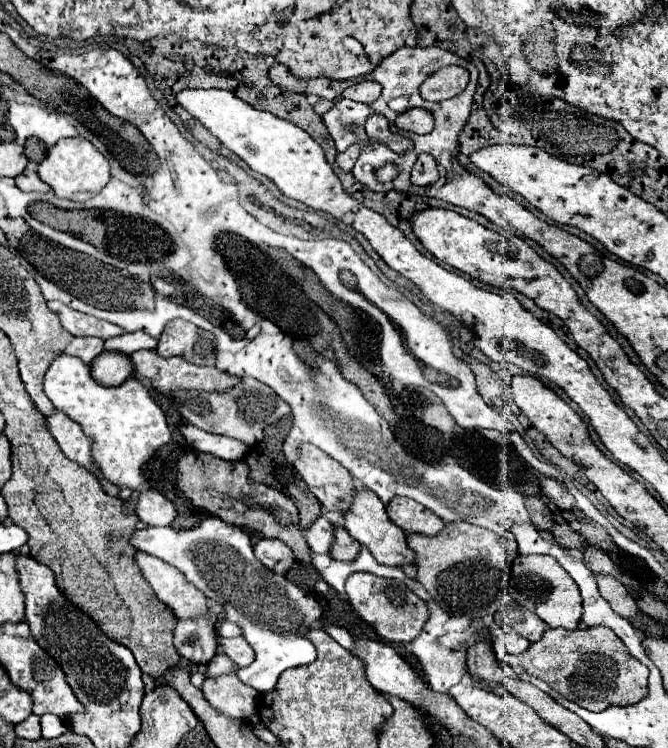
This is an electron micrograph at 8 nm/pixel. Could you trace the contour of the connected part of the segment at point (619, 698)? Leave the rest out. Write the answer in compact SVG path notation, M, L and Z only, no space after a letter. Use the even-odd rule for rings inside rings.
M605 626L575 630L549 628L543 638L531 644L523 654L509 656L507 664L519 666L531 676L541 678L563 698L591 712L601 712L609 706L631 706L647 696L649 670L633 658L615 632Z

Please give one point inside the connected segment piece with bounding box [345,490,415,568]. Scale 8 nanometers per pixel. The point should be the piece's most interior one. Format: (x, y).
(366, 521)

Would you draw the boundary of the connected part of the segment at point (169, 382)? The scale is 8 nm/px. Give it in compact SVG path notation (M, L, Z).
M139 350L135 354L131 354L131 362L135 364L135 370L147 378L151 378L153 386L159 392L169 392L169 390L227 390L231 386L235 386L239 382L237 376L231 376L227 372L219 372L217 368L209 368L209 366L195 366L191 362L187 362L181 356L171 356L171 358L163 358L159 356L155 350Z

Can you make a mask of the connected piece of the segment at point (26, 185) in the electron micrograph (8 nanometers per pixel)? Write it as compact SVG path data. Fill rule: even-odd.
M29 164L17 178L15 178L17 186L25 192L49 192L49 184L45 184L39 176L37 176L37 164Z

